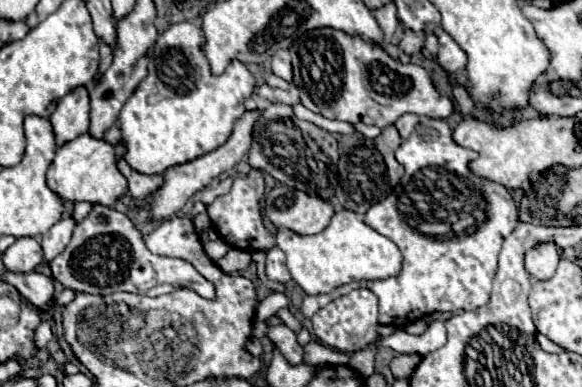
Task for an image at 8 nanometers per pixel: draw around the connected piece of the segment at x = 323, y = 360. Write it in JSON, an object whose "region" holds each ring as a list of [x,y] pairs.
{"region":[[[311,341],[305,349],[303,349],[303,353],[305,353],[305,361],[309,363],[309,365],[347,365],[349,363],[349,355],[347,353],[341,353],[341,351],[337,351],[337,349],[331,349],[331,347],[327,347],[327,345],[321,345],[321,343],[317,343],[317,341]]]}

